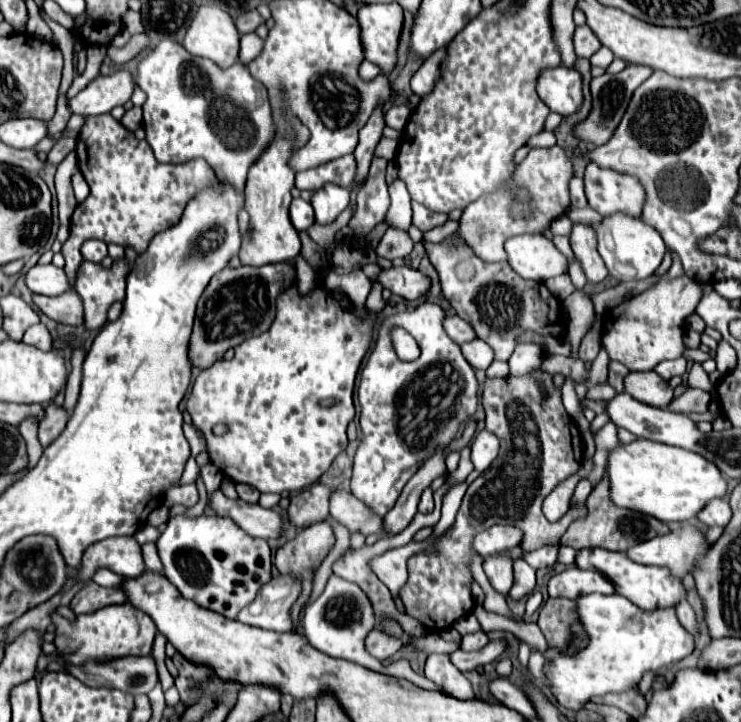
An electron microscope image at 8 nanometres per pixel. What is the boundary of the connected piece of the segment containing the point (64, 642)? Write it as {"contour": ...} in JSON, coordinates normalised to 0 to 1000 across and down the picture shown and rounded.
{"contour":[[[177,835],[144,838],[120,852],[107,852],[99,863],[85,857],[80,849],[72,852],[77,868],[74,893],[88,918],[115,918],[115,913],[158,913],[163,907],[201,907],[212,877],[209,863]]]}

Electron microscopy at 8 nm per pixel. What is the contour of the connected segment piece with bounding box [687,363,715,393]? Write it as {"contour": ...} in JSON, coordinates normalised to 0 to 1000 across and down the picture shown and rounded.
{"contour":[[[935,503],[927,530],[930,530],[930,536],[941,536],[941,539],[949,539],[949,542],[954,542],[954,544],[960,544],[960,542],[962,542],[962,536],[965,536],[965,533],[960,530],[957,519],[949,514],[946,503]]]}

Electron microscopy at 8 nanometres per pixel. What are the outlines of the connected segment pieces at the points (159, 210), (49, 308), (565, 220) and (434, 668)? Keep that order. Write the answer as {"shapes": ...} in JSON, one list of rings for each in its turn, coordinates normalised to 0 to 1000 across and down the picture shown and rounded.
{"shapes":[[[[131,159],[115,165],[115,176],[104,190],[104,220],[115,251],[123,259],[120,273],[101,287],[96,301],[96,328],[85,337],[88,378],[101,389],[101,378],[109,356],[109,337],[115,331],[152,334],[161,339],[177,339],[185,350],[193,350],[206,325],[242,309],[250,281],[266,267],[266,259],[287,251],[287,237],[277,220],[258,220],[242,229],[215,226],[198,201],[185,195],[150,159]]],[[[93,403],[80,411],[58,411],[45,409],[45,420],[72,445],[85,450],[112,450],[115,447],[115,428],[112,417],[101,403]]],[[[762,296],[757,298],[757,303],[749,303],[749,306],[746,306],[744,323],[746,323],[746,325],[768,328],[768,325],[771,325],[771,317],[773,317],[773,306]]],[[[582,904],[574,918],[574,938],[601,952],[601,960],[617,968],[638,968],[636,946],[628,935],[609,918],[603,904]]]]}

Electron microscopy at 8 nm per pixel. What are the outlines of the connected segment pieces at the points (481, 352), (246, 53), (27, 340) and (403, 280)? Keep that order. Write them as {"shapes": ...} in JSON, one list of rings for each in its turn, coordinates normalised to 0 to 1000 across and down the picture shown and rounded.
{"shapes":[[[[638,470],[633,475],[625,475],[622,486],[625,486],[625,494],[633,500],[633,506],[638,511],[655,514],[665,500],[665,483],[649,470]]],[[[336,46],[325,51],[325,68],[323,68],[323,82],[336,90],[355,68],[355,54],[347,46]]],[[[50,447],[50,450],[42,450],[34,464],[31,464],[31,475],[34,478],[45,478],[45,481],[53,481],[58,486],[66,486],[69,483],[69,464],[63,458],[63,453],[58,447]]],[[[528,370],[517,373],[509,381],[509,389],[525,400],[530,409],[544,414],[565,414],[579,400],[579,386],[552,370]]]]}

